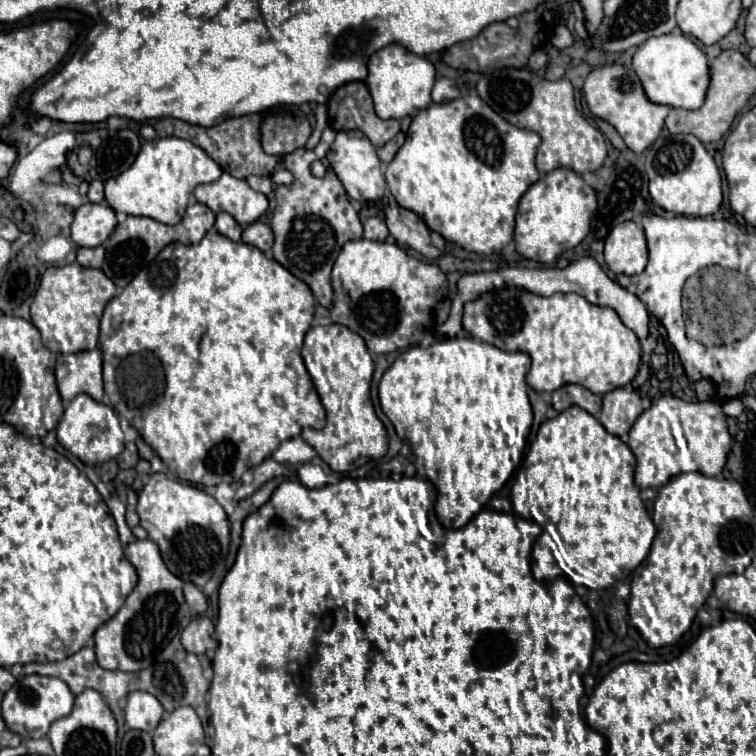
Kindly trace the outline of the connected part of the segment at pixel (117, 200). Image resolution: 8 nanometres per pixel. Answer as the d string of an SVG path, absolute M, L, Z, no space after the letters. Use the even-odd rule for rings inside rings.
M178 137L152 139L142 145L136 161L128 171L106 181L106 201L114 211L122 211L126 215L142 215L166 225L176 225L182 221L190 193L194 193L196 185L212 183L220 175L222 167L194 143Z

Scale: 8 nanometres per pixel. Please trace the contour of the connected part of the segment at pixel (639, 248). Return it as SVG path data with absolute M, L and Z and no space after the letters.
M626 221L614 227L614 231L606 239L604 257L606 257L606 265L616 275L642 273L648 263L644 229L638 227L634 221Z

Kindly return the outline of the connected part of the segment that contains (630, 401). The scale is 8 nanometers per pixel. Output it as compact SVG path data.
M631 384L620 389L614 389L604 395L600 423L606 427L608 433L628 441L628 431L642 413L640 395Z

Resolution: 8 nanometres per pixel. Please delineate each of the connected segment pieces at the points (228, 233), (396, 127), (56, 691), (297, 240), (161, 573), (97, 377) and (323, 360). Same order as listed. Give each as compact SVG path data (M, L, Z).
M224 211L218 213L214 227L218 233L222 233L224 237L228 237L232 241L240 241L240 237L242 237L242 227L236 223L236 219L230 213L224 213Z
M364 81L346 83L334 91L328 99L328 121L334 131L362 131L376 147L400 133L400 121L378 119Z
M24 675L4 695L2 719L12 733L18 733L24 739L28 739L28 737L40 739L40 737L46 737L50 725L56 719L60 719L72 711L72 705L74 705L74 695L66 687L66 683L62 683L60 679L46 679L42 675Z
M326 127L322 131L320 143L314 149L296 149L284 157L284 167L294 175L294 183L288 187L276 189L276 209L272 213L270 227L274 231L274 259L282 263L292 275L302 279L314 293L316 301L324 307L332 303L332 285L330 271L338 251L346 241L362 239L362 223L356 209L350 205L348 195L340 179L330 171L326 177L316 179L310 175L310 163L322 159L334 141L334 131Z
M152 539L132 541L126 545L124 553L138 571L138 585L128 595L122 609L96 631L94 641L98 663L104 669L140 671L150 667L156 655L178 633L180 621L188 615L188 603L182 595L182 581L168 571L160 557L160 549Z
M100 349L80 351L70 355L58 355L56 361L56 381L58 391L64 401L74 399L74 395L86 393L92 399L102 401L102 353Z
M338 325L312 327L306 333L302 357L304 357L304 363L306 363L310 377L314 381L314 387L320 395L320 401L326 409L326 425L322 429L304 429L302 431L302 437L306 439L306 443L310 443L310 447L316 449L316 453L322 457L322 461L332 471L340 471L340 473L350 469L352 459L358 459L358 457L378 459L378 457L386 455L386 451L388 451L386 429L384 429L382 421L376 417L372 401L370 401L370 381L372 381L372 373L374 373L374 363L372 363L372 357L368 353L362 337L354 335L346 327L338 327Z

